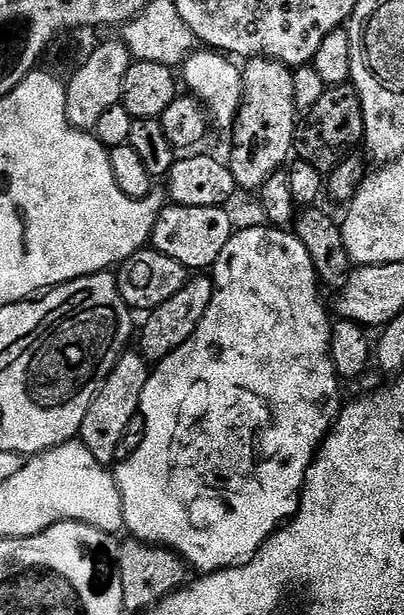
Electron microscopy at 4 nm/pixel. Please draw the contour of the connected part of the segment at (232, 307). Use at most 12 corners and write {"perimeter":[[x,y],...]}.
{"perimeter":[[233,230],[151,368],[127,534],[196,573],[295,515],[342,410],[306,245]]}

